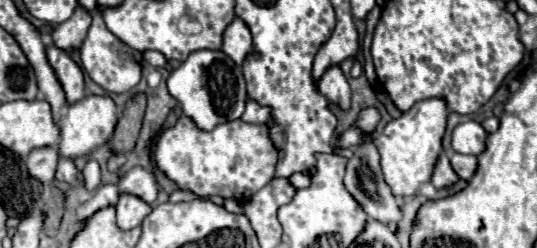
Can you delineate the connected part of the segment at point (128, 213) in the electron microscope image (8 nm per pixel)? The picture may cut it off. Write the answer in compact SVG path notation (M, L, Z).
M120 196L116 204L116 218L118 218L118 228L122 230L132 230L142 224L142 220L152 212L152 208L136 198L136 196Z

